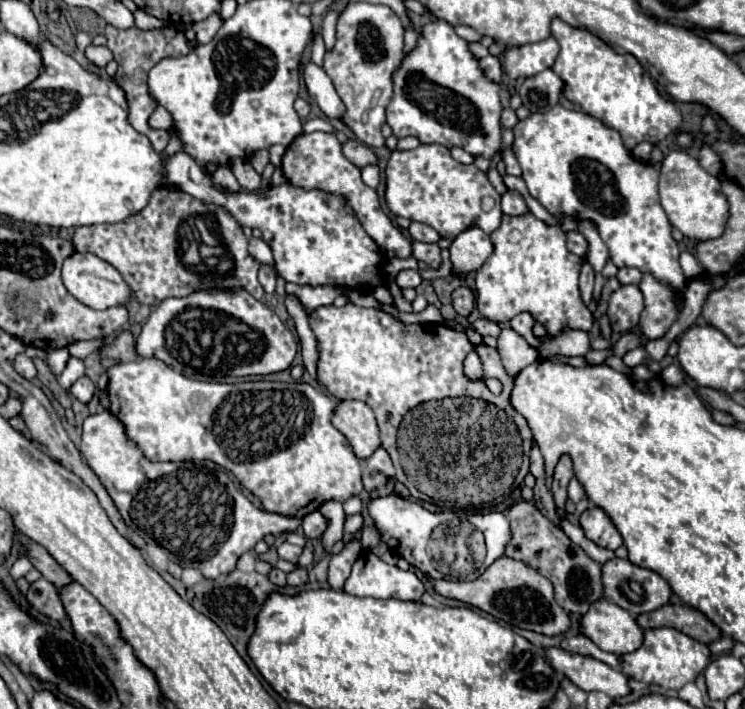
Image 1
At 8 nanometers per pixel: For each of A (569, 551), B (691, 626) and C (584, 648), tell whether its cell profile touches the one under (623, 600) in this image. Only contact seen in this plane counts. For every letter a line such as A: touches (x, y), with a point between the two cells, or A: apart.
A: touches (601, 581)
B: touches (653, 610)
C: apart

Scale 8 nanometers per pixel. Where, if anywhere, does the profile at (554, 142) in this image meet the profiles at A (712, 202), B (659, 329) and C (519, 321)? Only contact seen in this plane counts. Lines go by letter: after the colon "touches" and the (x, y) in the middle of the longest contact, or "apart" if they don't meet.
A: touches (659, 199)
B: touches (660, 281)
C: apart

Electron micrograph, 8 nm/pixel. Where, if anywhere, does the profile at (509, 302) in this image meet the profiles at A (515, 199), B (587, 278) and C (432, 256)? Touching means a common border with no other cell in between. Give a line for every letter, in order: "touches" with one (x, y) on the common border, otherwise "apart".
A: touches (516, 215)
B: touches (579, 288)
C: apart

